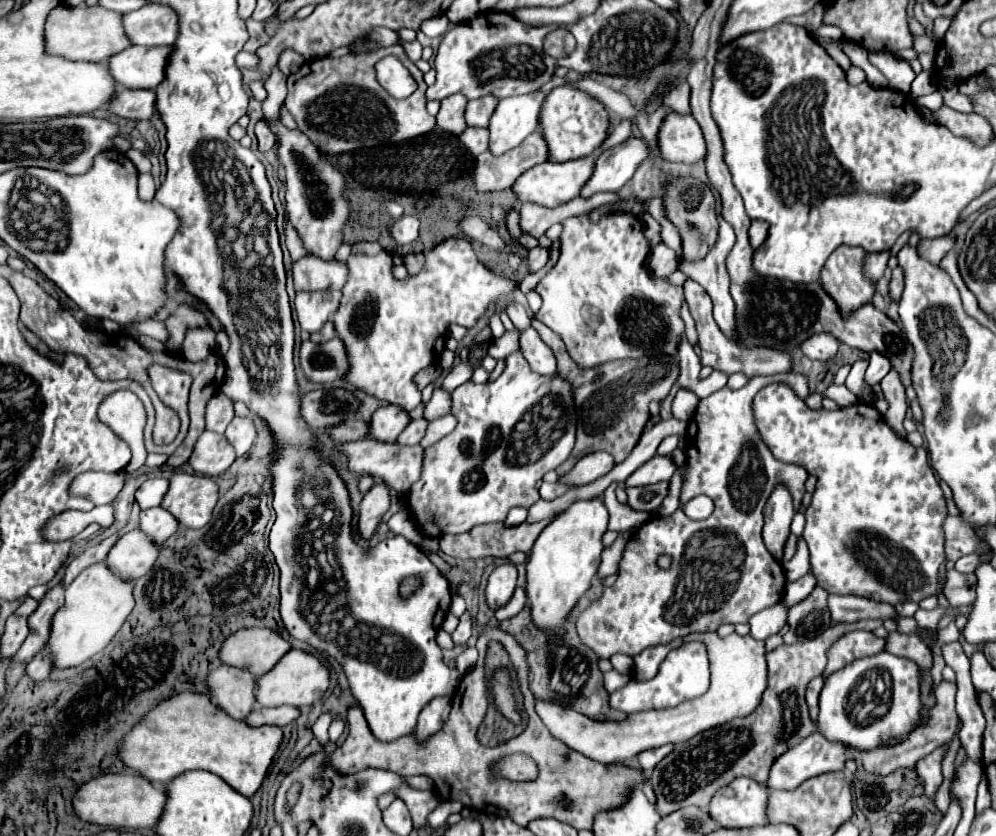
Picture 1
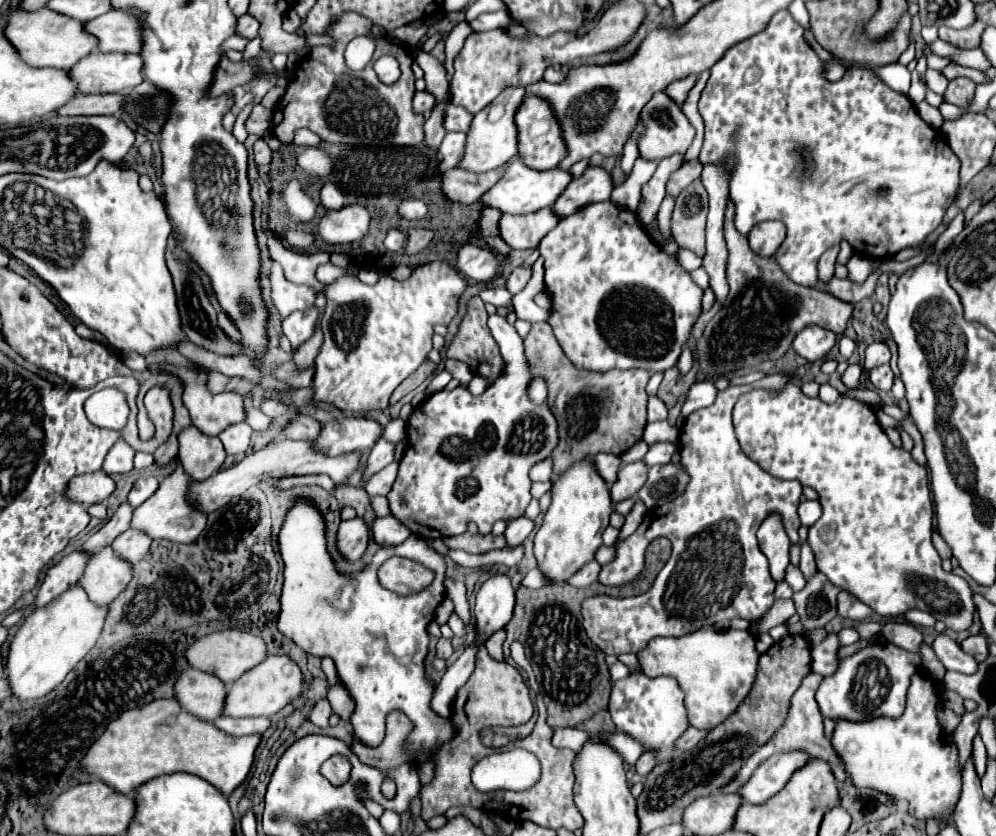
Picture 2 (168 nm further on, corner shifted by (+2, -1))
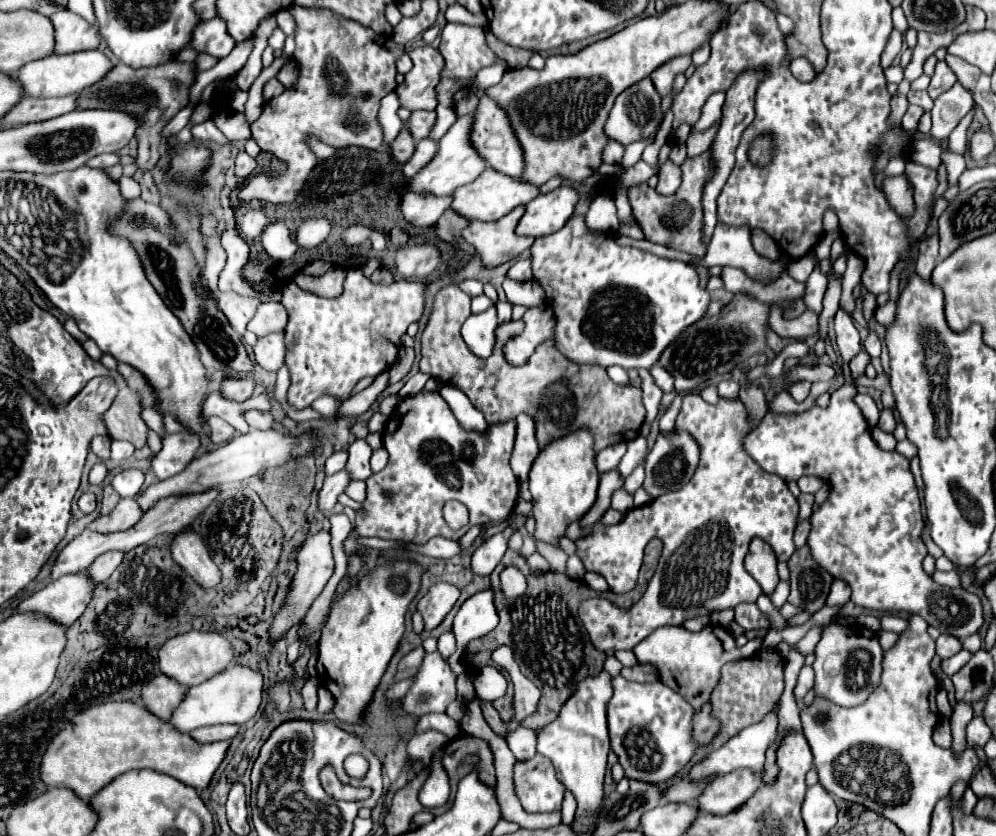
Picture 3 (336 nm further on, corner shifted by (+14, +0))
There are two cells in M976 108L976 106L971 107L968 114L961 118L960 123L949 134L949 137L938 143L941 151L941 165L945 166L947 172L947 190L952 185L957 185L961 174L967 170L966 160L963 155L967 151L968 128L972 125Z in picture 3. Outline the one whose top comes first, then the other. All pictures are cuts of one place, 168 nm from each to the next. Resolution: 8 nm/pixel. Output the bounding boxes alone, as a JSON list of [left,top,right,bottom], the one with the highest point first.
[[949,106,976,155],[938,137,966,190]]

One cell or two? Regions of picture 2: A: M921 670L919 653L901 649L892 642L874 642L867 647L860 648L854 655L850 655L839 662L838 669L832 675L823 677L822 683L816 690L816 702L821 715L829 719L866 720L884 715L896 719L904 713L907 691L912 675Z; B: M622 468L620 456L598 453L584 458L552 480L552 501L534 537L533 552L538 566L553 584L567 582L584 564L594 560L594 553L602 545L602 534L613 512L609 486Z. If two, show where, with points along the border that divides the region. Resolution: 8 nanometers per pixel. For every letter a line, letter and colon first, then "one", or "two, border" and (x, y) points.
A: one
B: two, border (590, 457), (597, 472), (609, 485)

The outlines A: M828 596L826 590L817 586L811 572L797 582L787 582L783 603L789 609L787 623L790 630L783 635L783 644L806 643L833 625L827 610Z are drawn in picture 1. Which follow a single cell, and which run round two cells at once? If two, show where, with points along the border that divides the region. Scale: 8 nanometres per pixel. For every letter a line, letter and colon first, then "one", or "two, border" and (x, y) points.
A: two, border (816, 585), (804, 599), (789, 609)

